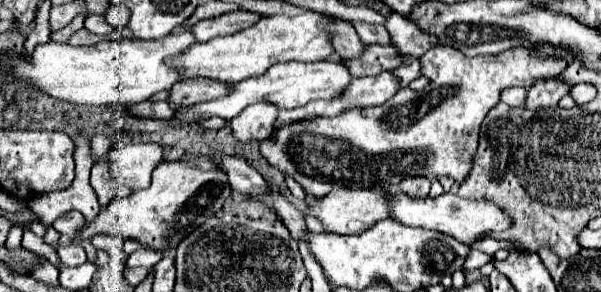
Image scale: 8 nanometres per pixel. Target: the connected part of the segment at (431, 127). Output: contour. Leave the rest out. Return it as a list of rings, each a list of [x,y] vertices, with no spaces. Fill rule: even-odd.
[[[433,46],[433,50],[421,56],[421,76],[429,78],[425,90],[399,90],[389,102],[373,108],[353,108],[335,118],[311,118],[307,122],[297,122],[293,126],[283,126],[277,130],[277,140],[271,138],[261,142],[263,158],[279,168],[283,174],[293,176],[313,198],[323,198],[333,186],[337,188],[381,188],[391,190],[403,178],[409,176],[425,176],[435,180],[439,176],[449,176],[457,184],[461,184],[469,170],[471,160],[477,150],[479,126],[487,112],[499,104],[499,96],[505,88],[523,86],[529,88],[537,78],[547,78],[551,64],[545,60],[531,60],[525,54],[509,56],[509,52],[497,56],[475,56],[467,58],[451,46]]]

